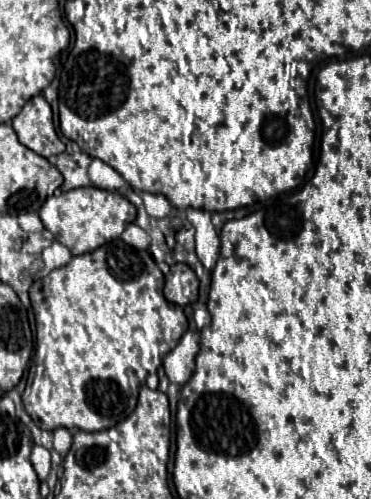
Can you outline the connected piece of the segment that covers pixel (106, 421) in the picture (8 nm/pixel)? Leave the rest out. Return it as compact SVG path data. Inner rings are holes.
M121 239L73 257L65 267L53 269L45 281L33 283L29 291L37 327L37 369L29 373L21 396L25 411L37 427L47 431L57 427L81 431L109 429L133 413L139 387L179 343L187 331L187 317L179 305L165 301L165 277L151 253L133 249ZM145 321L155 321L153 333L157 337L135 335L133 339L137 329L145 329Z

